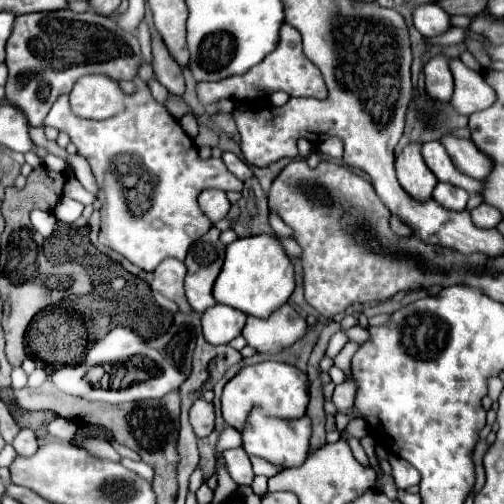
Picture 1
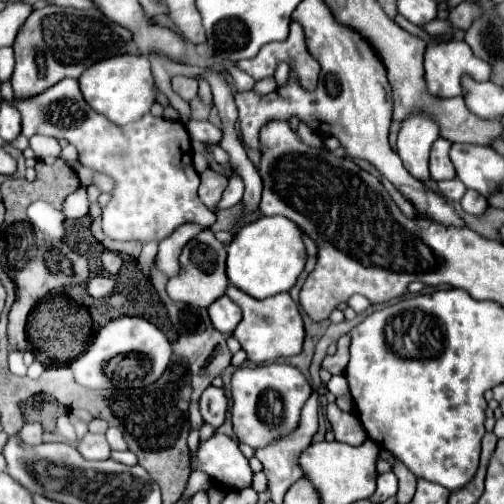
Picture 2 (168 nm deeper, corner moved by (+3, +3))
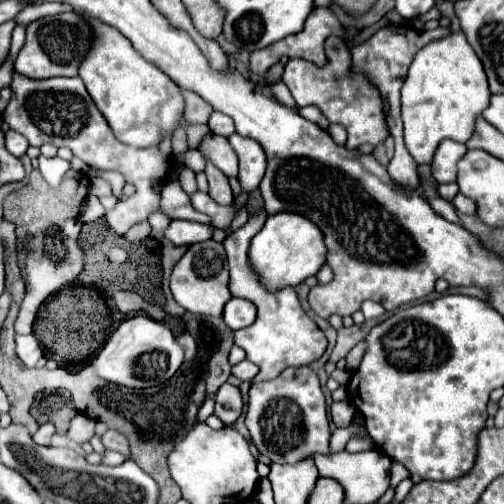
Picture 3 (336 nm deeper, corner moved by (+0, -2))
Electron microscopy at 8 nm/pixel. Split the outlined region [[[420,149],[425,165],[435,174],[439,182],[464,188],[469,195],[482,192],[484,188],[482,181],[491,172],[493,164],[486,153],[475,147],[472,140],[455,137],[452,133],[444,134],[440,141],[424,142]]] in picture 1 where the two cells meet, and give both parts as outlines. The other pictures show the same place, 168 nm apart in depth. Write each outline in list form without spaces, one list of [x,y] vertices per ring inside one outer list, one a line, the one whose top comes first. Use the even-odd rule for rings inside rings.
[[[444,134],[440,139],[441,145],[449,153],[453,164],[462,174],[483,181],[492,170],[492,161],[489,156],[475,147],[473,141],[455,135]]]
[[[440,141],[424,142],[420,149],[425,165],[435,174],[439,182],[464,188],[469,195],[482,192],[484,188],[482,181],[462,174],[453,164],[449,153],[445,150],[444,145],[441,145]]]

